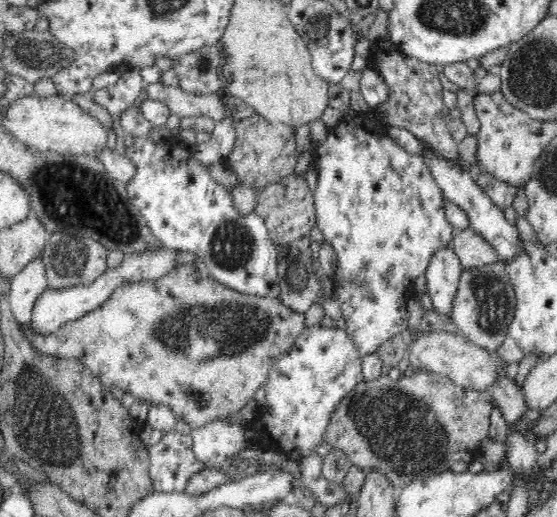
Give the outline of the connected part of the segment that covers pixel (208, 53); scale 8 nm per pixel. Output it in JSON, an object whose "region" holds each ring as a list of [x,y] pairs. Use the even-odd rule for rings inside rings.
{"region":[[[204,45],[197,51],[180,55],[173,69],[162,73],[160,81],[164,85],[177,86],[188,94],[220,93],[222,63],[223,55],[219,46]]]}

